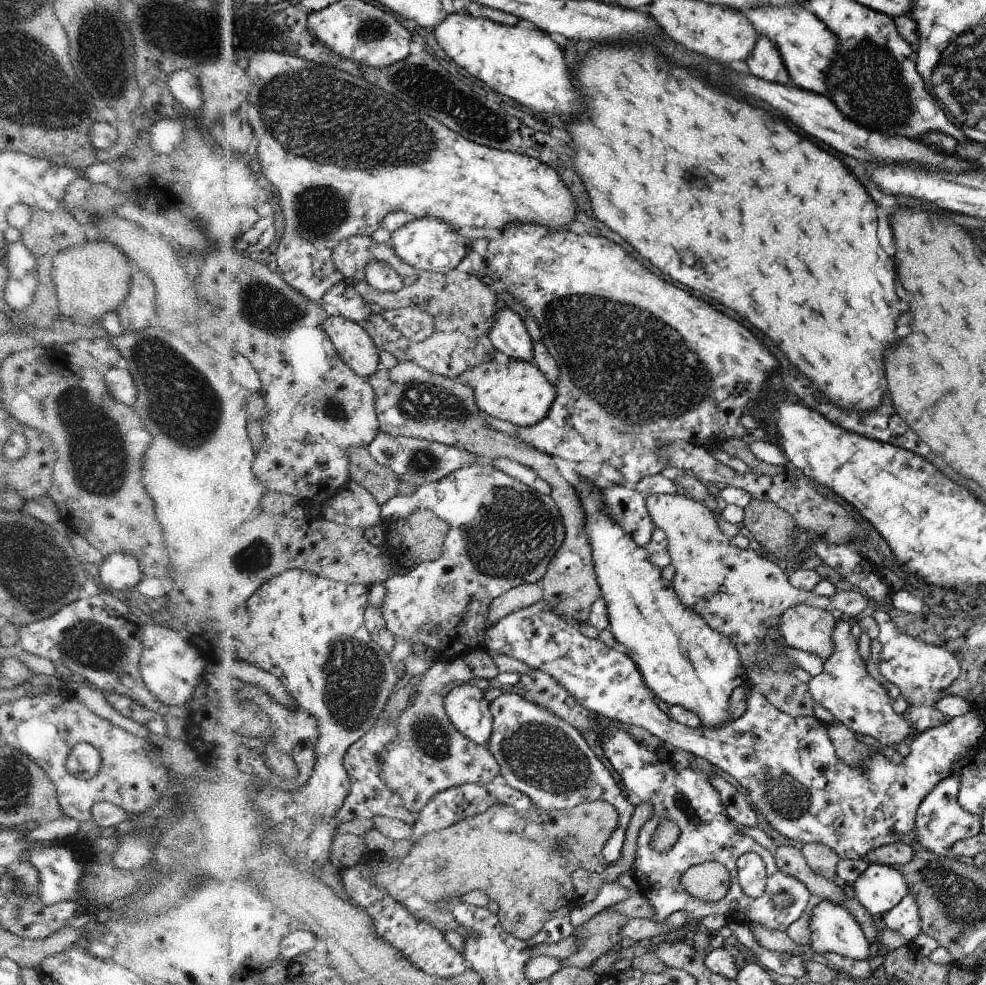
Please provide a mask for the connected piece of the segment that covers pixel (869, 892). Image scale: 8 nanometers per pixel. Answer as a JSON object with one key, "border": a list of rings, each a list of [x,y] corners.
{"border":[[[870,863],[853,886],[855,897],[871,915],[890,912],[909,890],[903,872],[885,863]]]}

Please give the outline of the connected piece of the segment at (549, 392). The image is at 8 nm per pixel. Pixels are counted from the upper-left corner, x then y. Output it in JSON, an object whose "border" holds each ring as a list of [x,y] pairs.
{"border":[[[510,359],[503,365],[495,360],[483,361],[458,376],[458,380],[473,387],[479,410],[519,427],[530,427],[544,420],[557,396],[557,387],[546,374],[534,362],[524,359]]]}

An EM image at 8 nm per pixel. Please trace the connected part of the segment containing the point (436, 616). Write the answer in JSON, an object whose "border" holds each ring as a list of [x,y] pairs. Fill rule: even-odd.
{"border":[[[476,463],[459,468],[440,481],[425,483],[412,496],[398,494],[383,505],[382,516],[394,520],[408,517],[418,509],[434,509],[453,526],[447,538],[447,553],[439,561],[418,566],[410,577],[394,574],[384,582],[387,588],[382,606],[385,622],[396,639],[422,643],[439,655],[461,654],[482,647],[485,632],[492,627],[485,623],[492,600],[521,584],[539,583],[564,544],[564,518],[556,500],[492,464]]]}

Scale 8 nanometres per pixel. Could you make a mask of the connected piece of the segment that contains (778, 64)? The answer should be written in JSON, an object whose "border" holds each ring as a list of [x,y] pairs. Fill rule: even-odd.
{"border":[[[760,37],[753,53],[745,61],[755,77],[771,83],[790,84],[791,78],[779,48],[768,37]]]}

